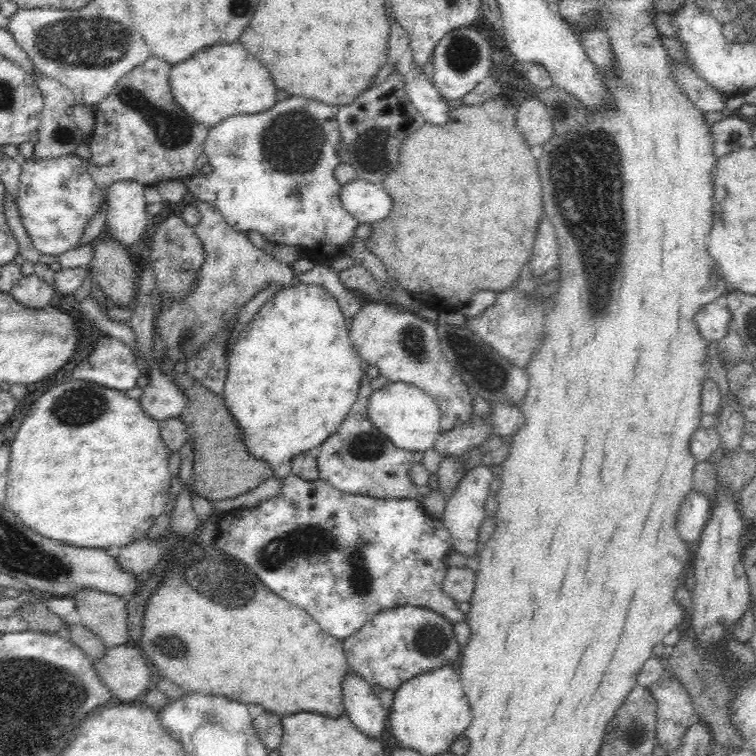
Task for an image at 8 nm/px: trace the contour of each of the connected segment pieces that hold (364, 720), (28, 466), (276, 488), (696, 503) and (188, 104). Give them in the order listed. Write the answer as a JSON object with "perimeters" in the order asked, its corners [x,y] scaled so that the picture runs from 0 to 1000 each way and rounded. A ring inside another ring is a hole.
{"perimeters":[[[[466,886],[455,890],[451,907],[454,933],[466,956],[479,970],[504,981],[501,975],[511,955],[511,939],[505,935],[495,907],[487,906],[476,892]]],[[[93,500],[89,505],[70,511],[66,516],[56,520],[41,537],[41,542],[36,545],[29,562],[21,571],[13,590],[8,660],[3,668],[16,675],[29,693],[48,701],[50,706],[69,713],[69,716],[78,716],[85,721],[90,720],[106,725],[130,725],[139,729],[157,728],[164,722],[194,712],[194,704],[204,696],[206,685],[217,679],[217,672],[224,663],[225,634],[229,631],[222,623],[225,601],[222,589],[214,583],[210,557],[193,548],[184,529],[167,526],[165,519],[143,513],[128,505]]],[[[360,627],[360,632],[347,636],[339,646],[329,648],[325,653],[307,659],[307,661],[291,661],[282,664],[283,671],[291,677],[299,677],[307,673],[327,673],[340,671],[345,664],[366,657],[374,638]]],[[[913,649],[896,677],[894,701],[907,720],[925,716],[938,681],[937,659],[926,651]]],[[[315,56],[283,58],[254,71],[254,77],[226,87],[222,107],[233,138],[253,159],[275,169],[311,151],[341,151],[365,138],[362,122],[366,114],[354,93]]]]}

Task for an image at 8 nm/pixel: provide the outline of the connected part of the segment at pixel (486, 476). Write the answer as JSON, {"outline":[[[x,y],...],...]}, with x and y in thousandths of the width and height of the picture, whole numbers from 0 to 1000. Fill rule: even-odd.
{"outline":[[[630,614],[623,620],[615,623],[615,628],[606,638],[606,643],[590,660],[586,684],[583,689],[593,697],[598,713],[599,729],[626,737],[632,733],[632,702],[638,689],[644,683],[640,676],[640,667],[648,657],[648,640],[653,635],[653,628],[648,624],[648,618]]]}

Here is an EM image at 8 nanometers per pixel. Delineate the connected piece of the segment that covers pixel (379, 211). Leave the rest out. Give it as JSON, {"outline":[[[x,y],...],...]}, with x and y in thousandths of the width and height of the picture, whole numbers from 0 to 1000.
{"outline":[[[472,233],[451,245],[450,271],[464,283],[474,295],[491,295],[513,286],[519,265],[505,241],[487,241]]]}

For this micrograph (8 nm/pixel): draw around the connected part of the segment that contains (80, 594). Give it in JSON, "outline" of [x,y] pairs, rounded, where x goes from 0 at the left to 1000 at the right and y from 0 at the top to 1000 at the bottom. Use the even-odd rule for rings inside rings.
{"outline":[[[106,779],[93,786],[106,825],[114,827],[140,856],[171,852],[168,799],[152,786]]]}

